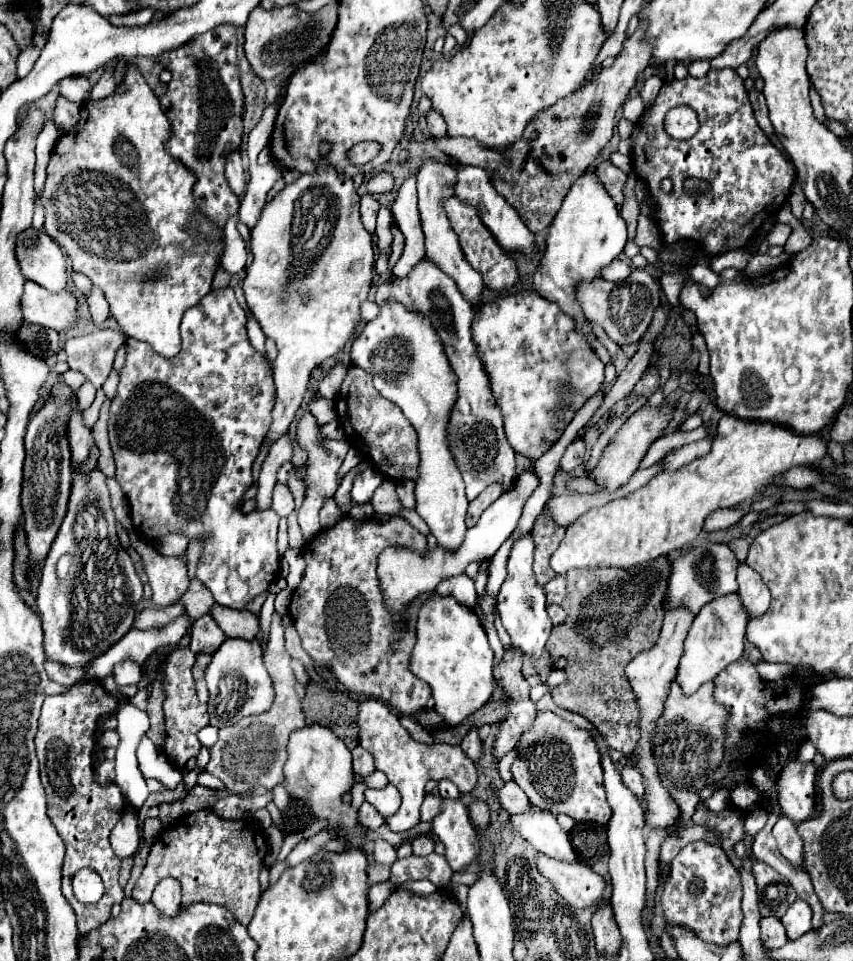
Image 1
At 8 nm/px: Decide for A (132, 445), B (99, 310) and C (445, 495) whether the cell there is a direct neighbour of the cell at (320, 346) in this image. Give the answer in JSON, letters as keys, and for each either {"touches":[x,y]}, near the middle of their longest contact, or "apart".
{"A":{"touches":[273,402]},"B":"apart","C":{"touches":[355,335]}}

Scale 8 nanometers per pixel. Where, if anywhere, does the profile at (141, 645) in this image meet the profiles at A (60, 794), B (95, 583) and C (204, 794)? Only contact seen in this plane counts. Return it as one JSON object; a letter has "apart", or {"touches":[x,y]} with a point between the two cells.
{"A":{"touches":[92,680]},"B":{"touches":[108,648]},"C":"apart"}

